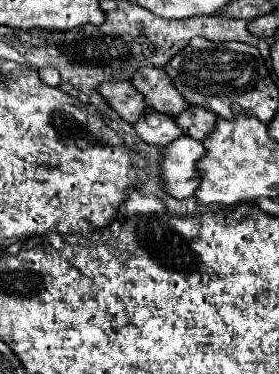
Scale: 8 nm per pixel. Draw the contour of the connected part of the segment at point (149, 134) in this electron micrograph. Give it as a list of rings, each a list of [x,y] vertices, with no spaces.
[[[151,108],[143,112],[143,118],[139,118],[139,122],[133,124],[133,128],[143,142],[155,144],[159,148],[165,148],[167,144],[171,144],[175,138],[183,134],[171,116],[159,114]]]

